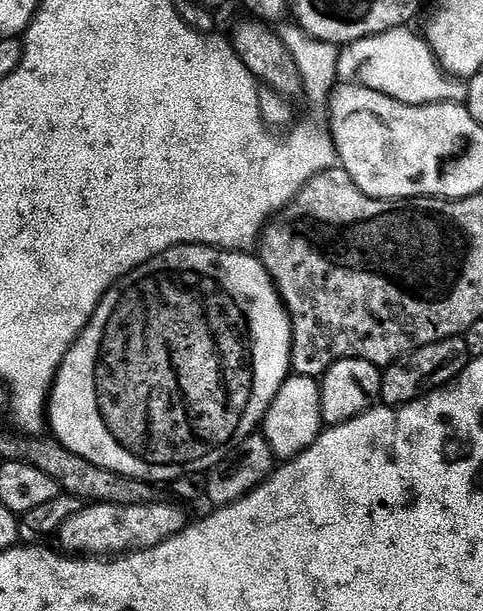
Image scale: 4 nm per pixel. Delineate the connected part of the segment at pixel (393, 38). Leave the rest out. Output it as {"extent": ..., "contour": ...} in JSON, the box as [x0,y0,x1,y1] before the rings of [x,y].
{"extent":[338,28,461,104],"contour":[[[394,28],[346,45],[339,53],[338,77],[342,81],[363,85],[381,94],[389,94],[389,98],[397,98],[403,104],[458,101],[461,96],[460,81],[436,67],[437,61],[430,47],[415,48],[419,40],[407,31],[411,30]]]}

